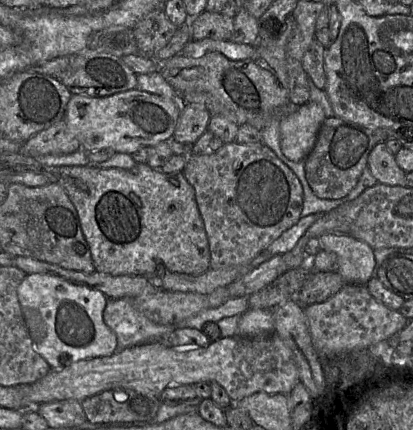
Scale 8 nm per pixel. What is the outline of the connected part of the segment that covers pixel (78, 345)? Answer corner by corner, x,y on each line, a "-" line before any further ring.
27,274
17,288
23,317
33,342
33,349
49,364
51,370
63,369
71,362
112,355
118,350
116,334
105,324
103,312
108,297
97,289
74,284
50,274

